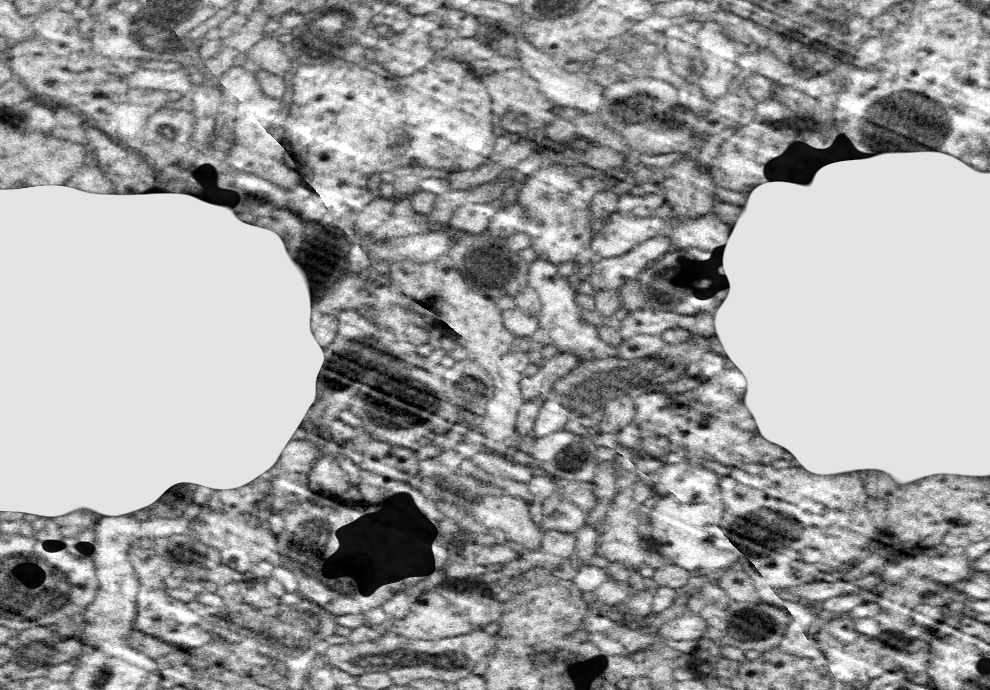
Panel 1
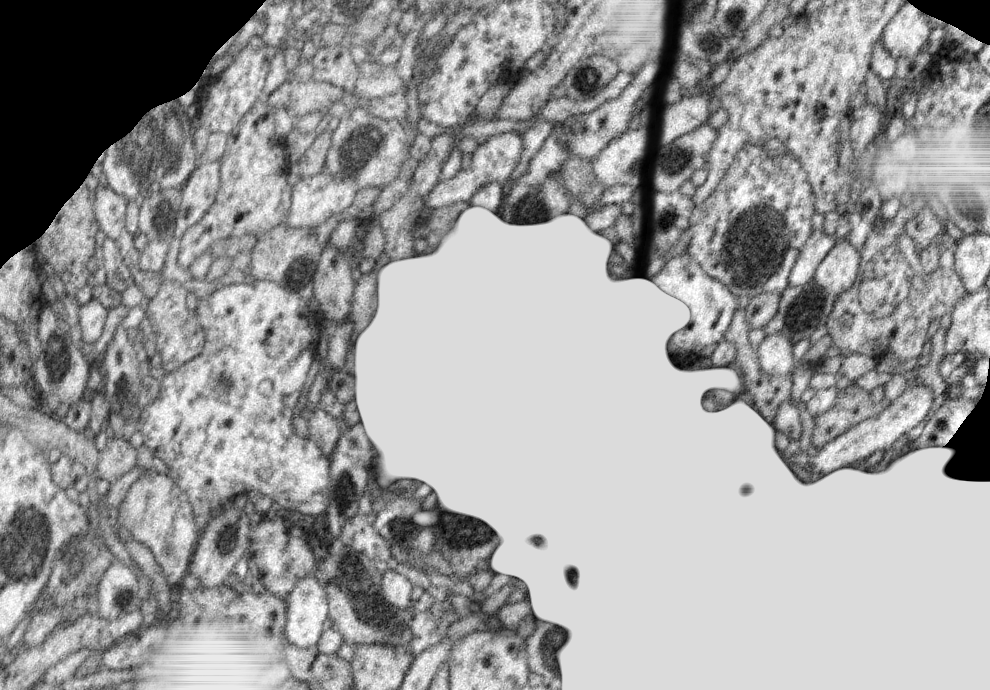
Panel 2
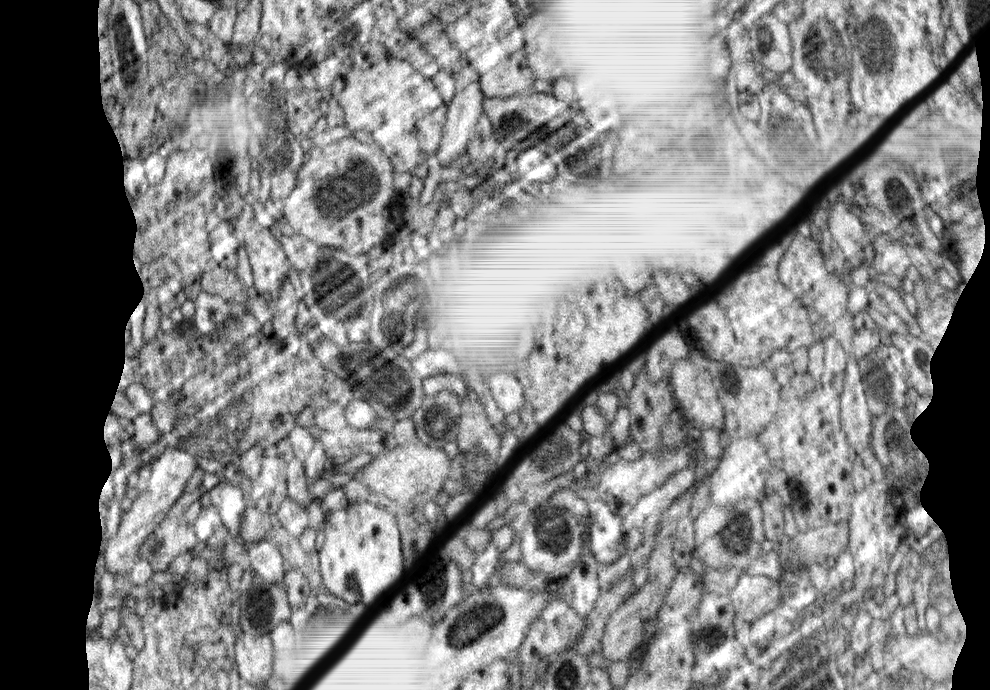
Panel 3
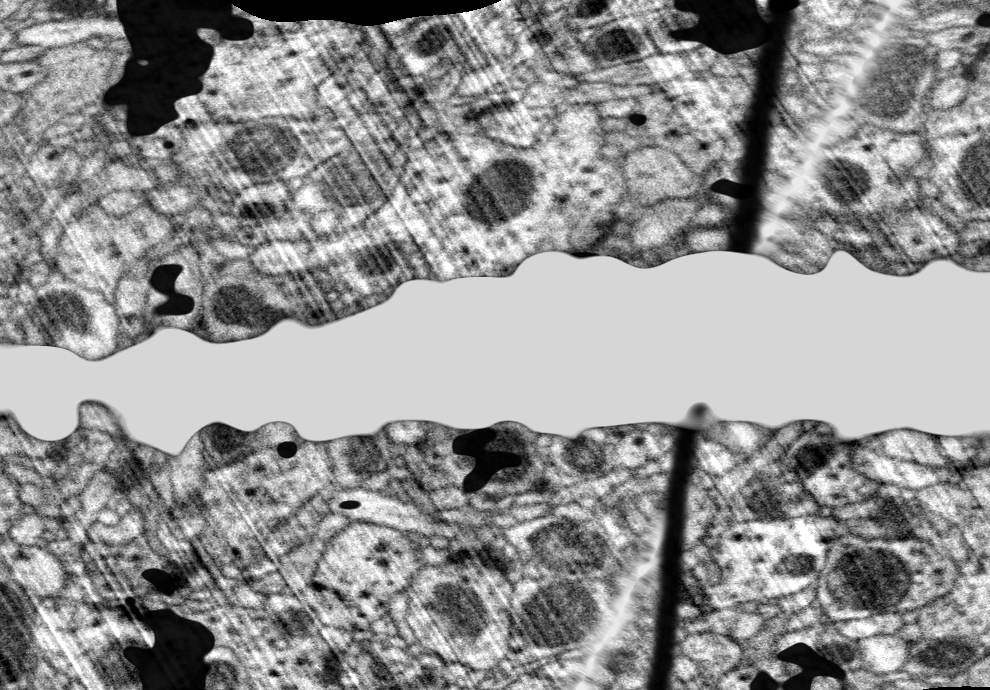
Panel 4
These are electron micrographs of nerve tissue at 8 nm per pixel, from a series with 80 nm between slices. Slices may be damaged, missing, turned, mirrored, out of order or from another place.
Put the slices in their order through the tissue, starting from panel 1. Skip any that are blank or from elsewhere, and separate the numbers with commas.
1, 2, 3, 4

